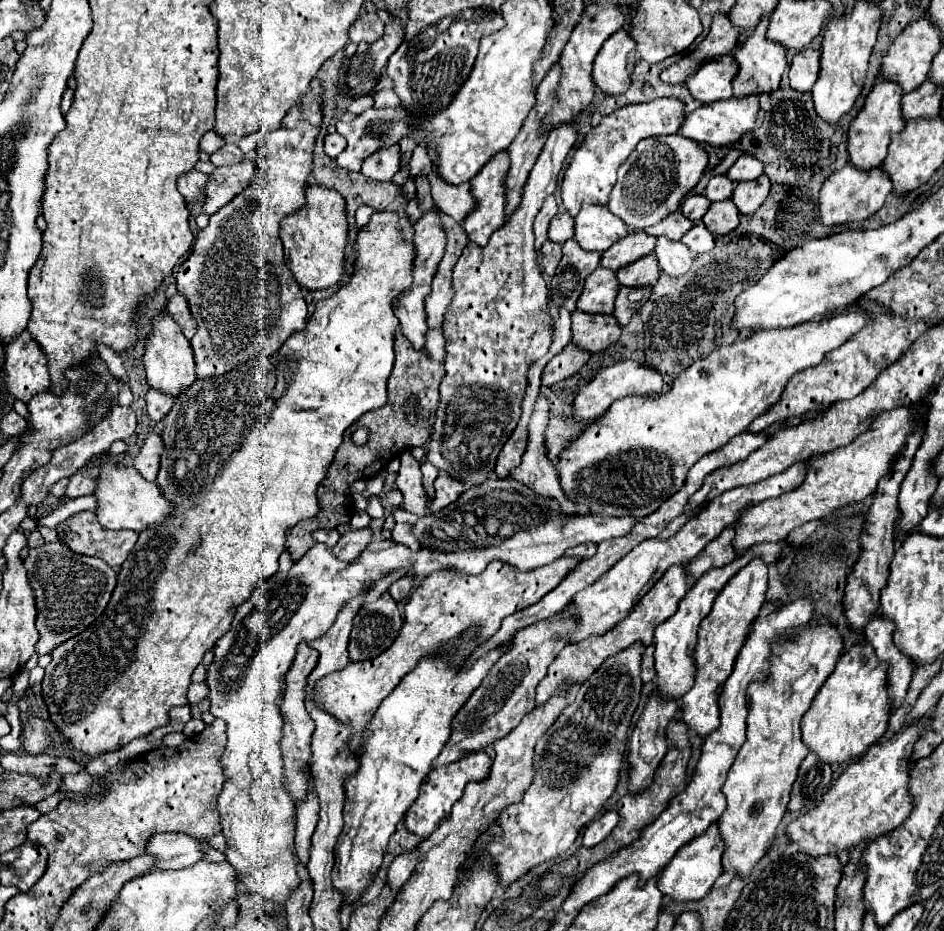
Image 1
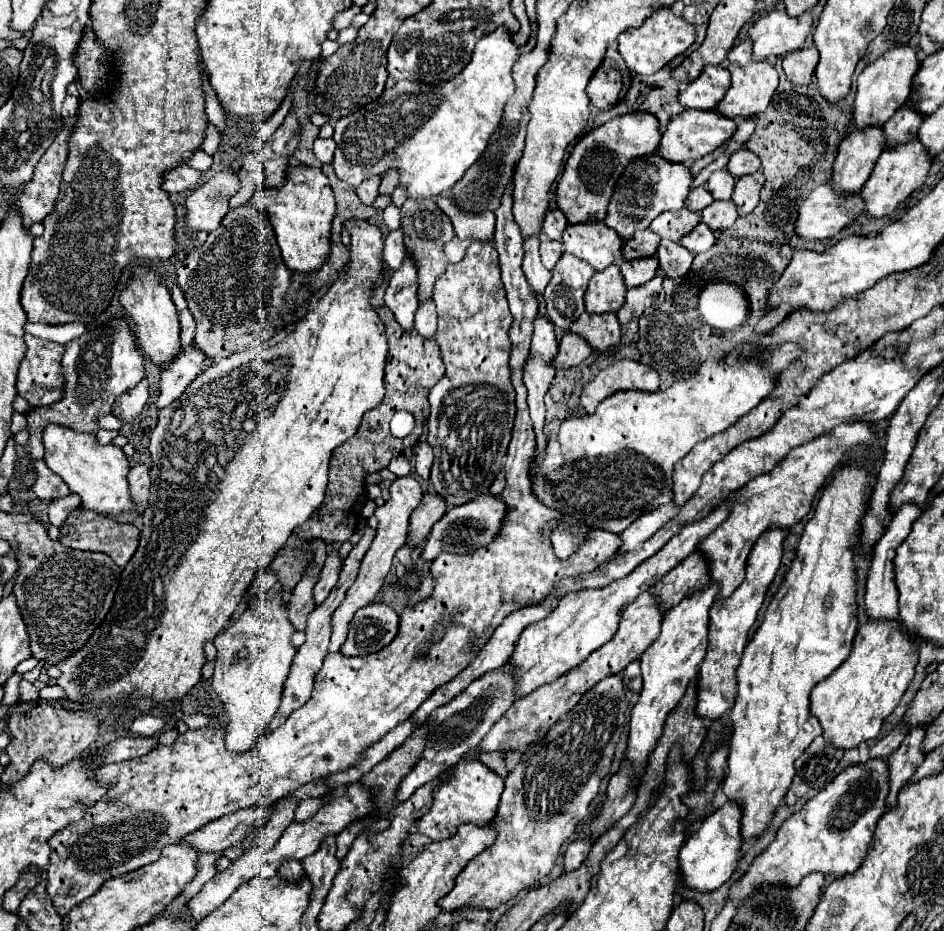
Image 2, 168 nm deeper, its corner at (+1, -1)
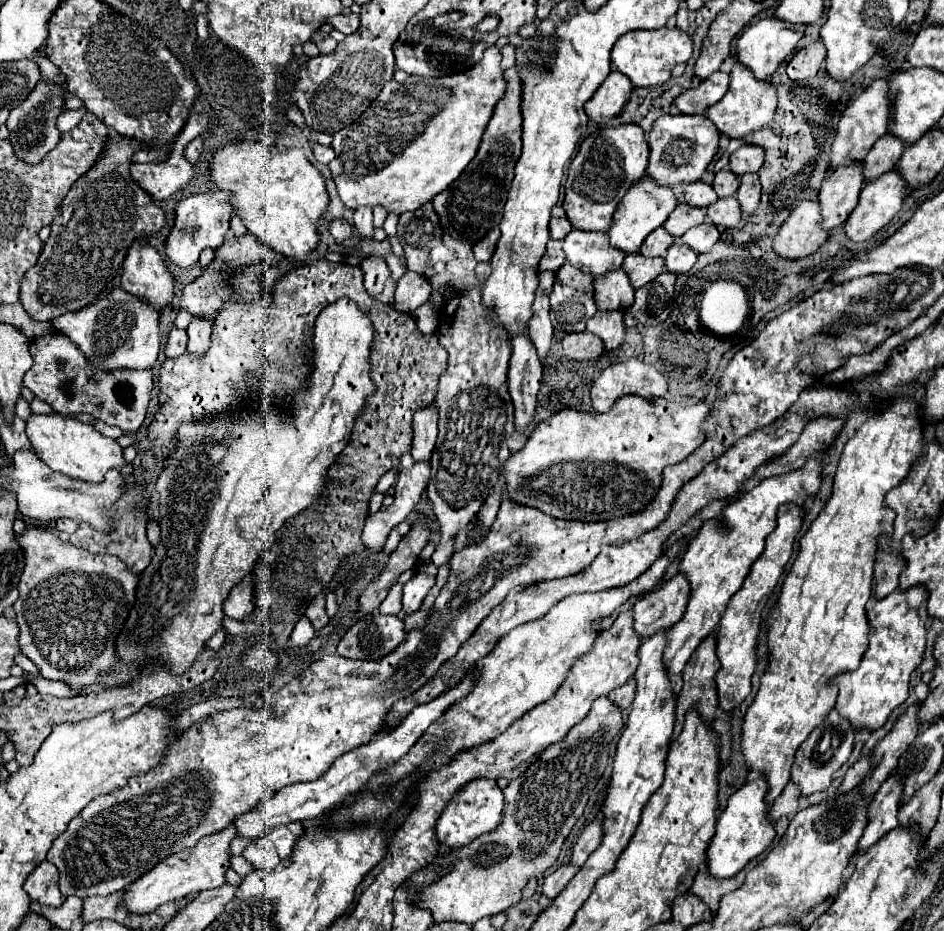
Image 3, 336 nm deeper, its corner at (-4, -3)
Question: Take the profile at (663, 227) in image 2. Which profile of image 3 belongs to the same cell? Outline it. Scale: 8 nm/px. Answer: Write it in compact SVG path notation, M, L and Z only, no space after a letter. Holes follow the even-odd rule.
M681 202L677 204L677 208L673 210L673 216L669 216L669 220L665 220L663 228L673 234L673 236L683 236L689 228L699 226L705 218L705 210L703 208L689 208L689 204Z

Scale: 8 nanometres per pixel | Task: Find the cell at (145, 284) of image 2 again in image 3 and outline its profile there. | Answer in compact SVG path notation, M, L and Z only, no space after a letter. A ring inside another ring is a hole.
M141 238L131 244L121 270L123 290L141 296L161 310L173 302L173 276L159 252Z

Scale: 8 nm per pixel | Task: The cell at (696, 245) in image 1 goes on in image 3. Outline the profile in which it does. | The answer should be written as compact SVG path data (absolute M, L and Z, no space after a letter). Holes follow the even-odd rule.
M705 218L703 224L691 228L689 232L685 232L681 236L681 240L687 246L691 246L695 252L709 252L713 248L713 244L719 240L719 230L709 218Z

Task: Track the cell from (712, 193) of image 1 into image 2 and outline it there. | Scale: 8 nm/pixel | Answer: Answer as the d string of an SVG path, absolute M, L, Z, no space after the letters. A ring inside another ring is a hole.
M718 170L710 176L710 180L706 182L706 188L714 196L714 200L730 200L734 184L736 180L728 174L728 170Z

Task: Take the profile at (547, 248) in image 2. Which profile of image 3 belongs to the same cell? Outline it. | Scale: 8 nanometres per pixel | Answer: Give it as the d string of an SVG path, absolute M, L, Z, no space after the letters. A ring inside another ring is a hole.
M549 240L547 242L547 250L543 254L543 258L539 260L539 270L557 270L565 264L565 254L561 250L561 242L557 240Z

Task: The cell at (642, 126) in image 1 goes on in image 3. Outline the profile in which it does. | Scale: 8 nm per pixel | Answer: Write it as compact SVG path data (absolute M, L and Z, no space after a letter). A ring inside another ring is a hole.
M621 124L589 134L581 142L577 156L571 160L565 182L563 208L573 228L607 232L611 226L613 212L625 196L627 188L643 178L647 160L649 146L645 140L645 132L635 124ZM611 148L615 148L617 152L611 152Z

